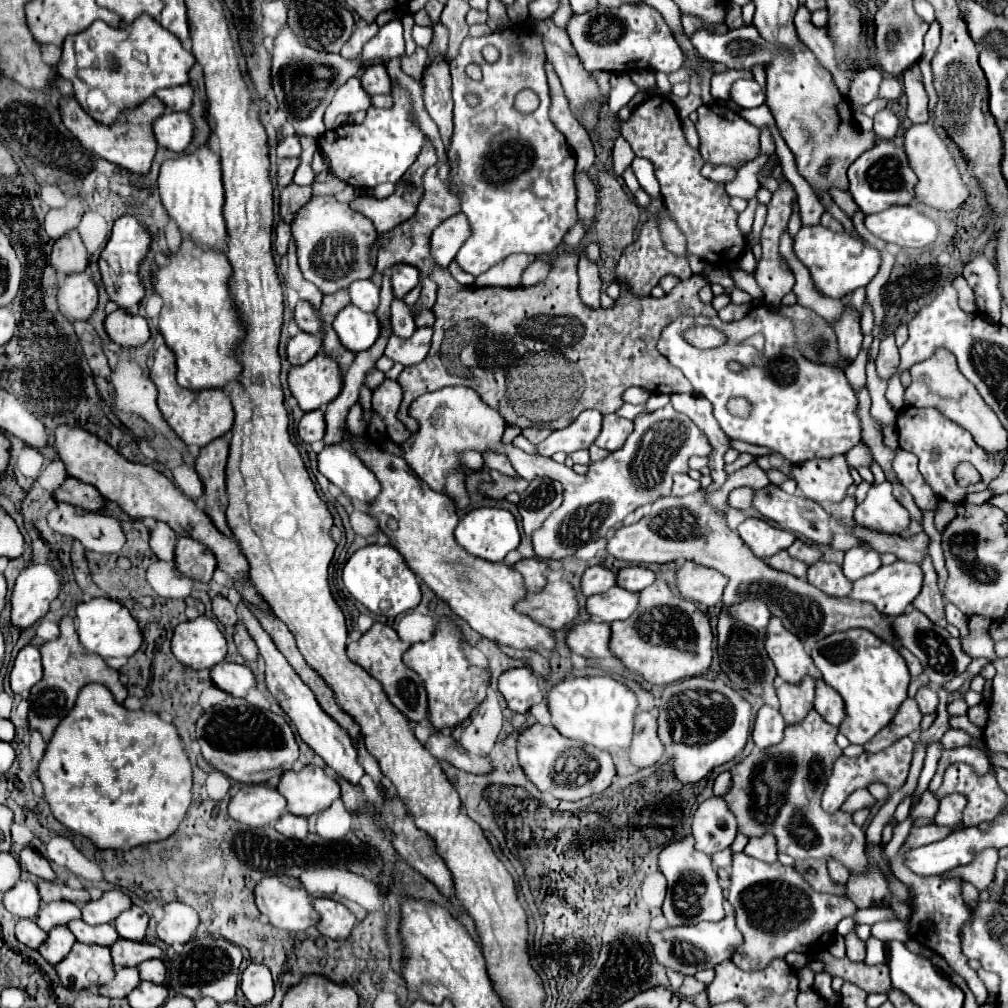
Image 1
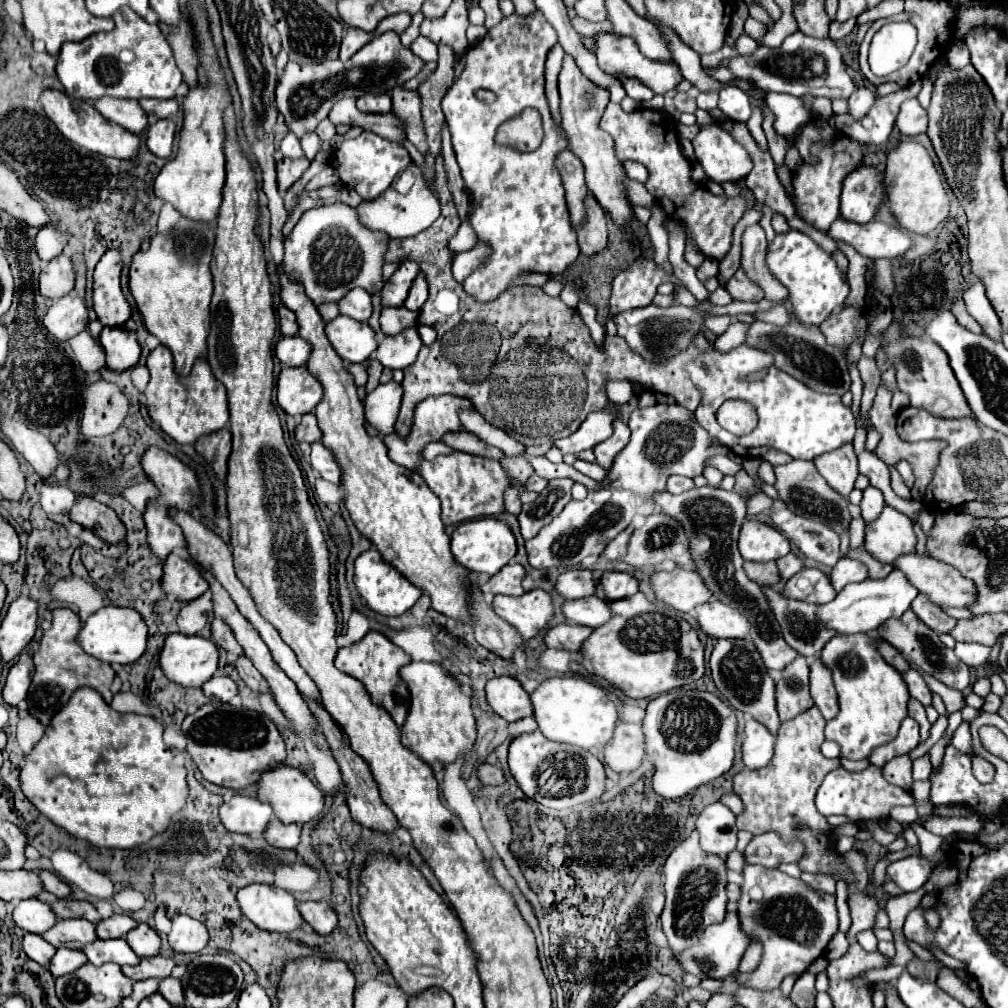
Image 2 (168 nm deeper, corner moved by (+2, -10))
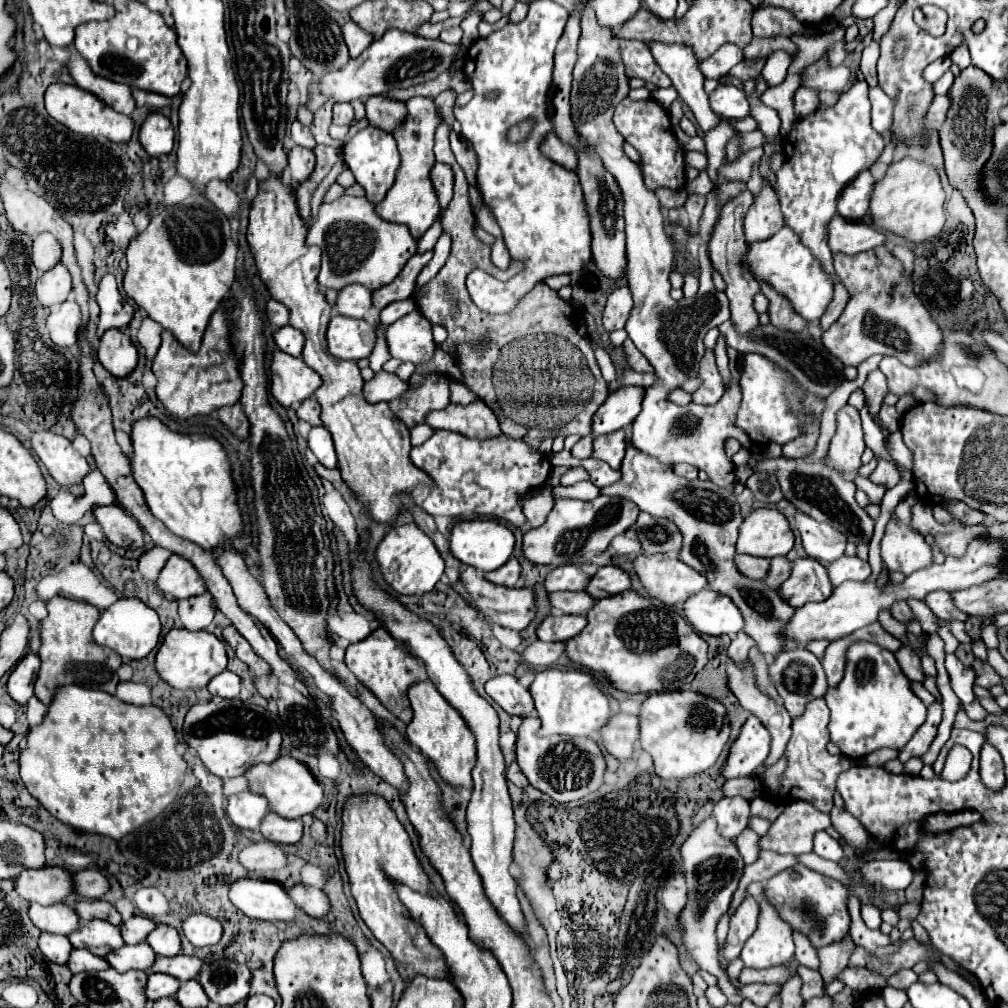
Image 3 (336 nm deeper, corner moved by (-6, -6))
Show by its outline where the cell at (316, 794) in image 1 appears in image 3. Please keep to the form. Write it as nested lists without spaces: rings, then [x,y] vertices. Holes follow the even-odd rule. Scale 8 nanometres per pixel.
[[[280,756],[272,764],[256,764],[246,774],[250,790],[262,794],[270,802],[270,810],[284,818],[302,818],[312,814],[322,804],[322,786],[316,782],[312,772],[292,756]]]

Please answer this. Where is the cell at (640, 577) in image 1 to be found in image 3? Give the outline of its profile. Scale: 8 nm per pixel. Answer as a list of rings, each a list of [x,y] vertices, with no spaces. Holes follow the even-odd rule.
[[[604,566],[594,574],[586,592],[592,594],[594,598],[602,598],[602,596],[620,594],[630,588],[632,588],[632,578],[628,572],[624,572],[618,566]]]

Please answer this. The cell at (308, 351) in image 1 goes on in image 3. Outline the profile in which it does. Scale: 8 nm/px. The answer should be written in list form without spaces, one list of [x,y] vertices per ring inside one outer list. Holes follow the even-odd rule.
[[[284,326],[284,328],[280,328],[280,330],[274,334],[274,342],[276,342],[276,346],[278,346],[282,352],[286,352],[286,354],[290,354],[290,356],[294,356],[294,358],[300,358],[300,356],[302,356],[304,334],[302,334],[300,330],[296,330],[296,328],[292,328],[292,326]]]

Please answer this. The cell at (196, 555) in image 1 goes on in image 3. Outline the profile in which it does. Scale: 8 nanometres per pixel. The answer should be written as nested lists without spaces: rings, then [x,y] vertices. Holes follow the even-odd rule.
[[[172,554],[166,566],[162,568],[158,576],[158,588],[178,600],[206,592],[206,584],[194,564],[178,554]]]

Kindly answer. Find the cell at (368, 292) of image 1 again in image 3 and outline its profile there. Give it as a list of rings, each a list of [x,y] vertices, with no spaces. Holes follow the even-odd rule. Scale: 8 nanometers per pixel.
[[[350,284],[338,292],[336,310],[342,316],[364,318],[364,314],[372,308],[372,290],[362,284]]]

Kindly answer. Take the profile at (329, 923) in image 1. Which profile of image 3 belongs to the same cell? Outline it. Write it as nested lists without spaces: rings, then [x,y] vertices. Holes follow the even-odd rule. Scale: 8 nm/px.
[[[296,884],[294,888],[288,890],[288,894],[296,902],[296,906],[312,918],[326,918],[326,914],[330,912],[330,900],[318,888],[312,888],[306,884]]]

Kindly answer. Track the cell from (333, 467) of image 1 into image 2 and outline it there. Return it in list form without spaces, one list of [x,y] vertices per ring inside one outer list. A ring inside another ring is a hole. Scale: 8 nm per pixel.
[[[322,442],[312,444],[312,454],[310,454],[310,464],[312,468],[328,482],[340,484],[340,468],[332,456],[332,452],[326,450],[326,446]]]

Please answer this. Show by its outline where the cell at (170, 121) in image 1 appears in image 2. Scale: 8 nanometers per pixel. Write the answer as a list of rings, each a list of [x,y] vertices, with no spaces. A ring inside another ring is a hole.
[[[158,120],[154,124],[150,124],[148,128],[148,140],[146,146],[152,154],[160,156],[160,158],[168,158],[172,152],[172,142],[174,142],[174,132],[176,132],[176,124],[174,120]]]

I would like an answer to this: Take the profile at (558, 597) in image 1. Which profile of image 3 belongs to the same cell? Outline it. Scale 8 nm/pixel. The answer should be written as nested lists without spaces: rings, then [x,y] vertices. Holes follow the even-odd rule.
[[[466,568],[460,576],[462,586],[466,588],[466,592],[472,596],[472,600],[476,602],[478,610],[484,614],[484,618],[492,620],[494,624],[512,628],[516,632],[522,632],[524,628],[530,626],[530,622],[536,616],[536,594],[530,588],[506,588],[506,586],[496,586],[492,582],[488,582],[484,576],[480,576],[474,568]]]

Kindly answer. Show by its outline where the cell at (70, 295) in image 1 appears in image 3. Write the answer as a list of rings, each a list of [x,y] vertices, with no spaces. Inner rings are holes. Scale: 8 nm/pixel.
[[[66,300],[52,308],[46,328],[50,332],[52,342],[58,346],[74,346],[78,342],[82,330],[82,312],[74,300]]]

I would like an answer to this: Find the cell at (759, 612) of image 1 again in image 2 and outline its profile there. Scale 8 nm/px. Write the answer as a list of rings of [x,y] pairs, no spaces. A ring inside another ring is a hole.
[[[712,598],[696,610],[698,626],[712,638],[746,638],[750,624],[742,612]]]

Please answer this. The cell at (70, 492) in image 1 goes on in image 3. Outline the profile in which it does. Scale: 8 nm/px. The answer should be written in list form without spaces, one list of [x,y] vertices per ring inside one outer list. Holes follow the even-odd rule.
[[[118,504],[96,506],[94,518],[114,546],[130,546],[130,548],[144,546],[144,530],[122,506]]]

